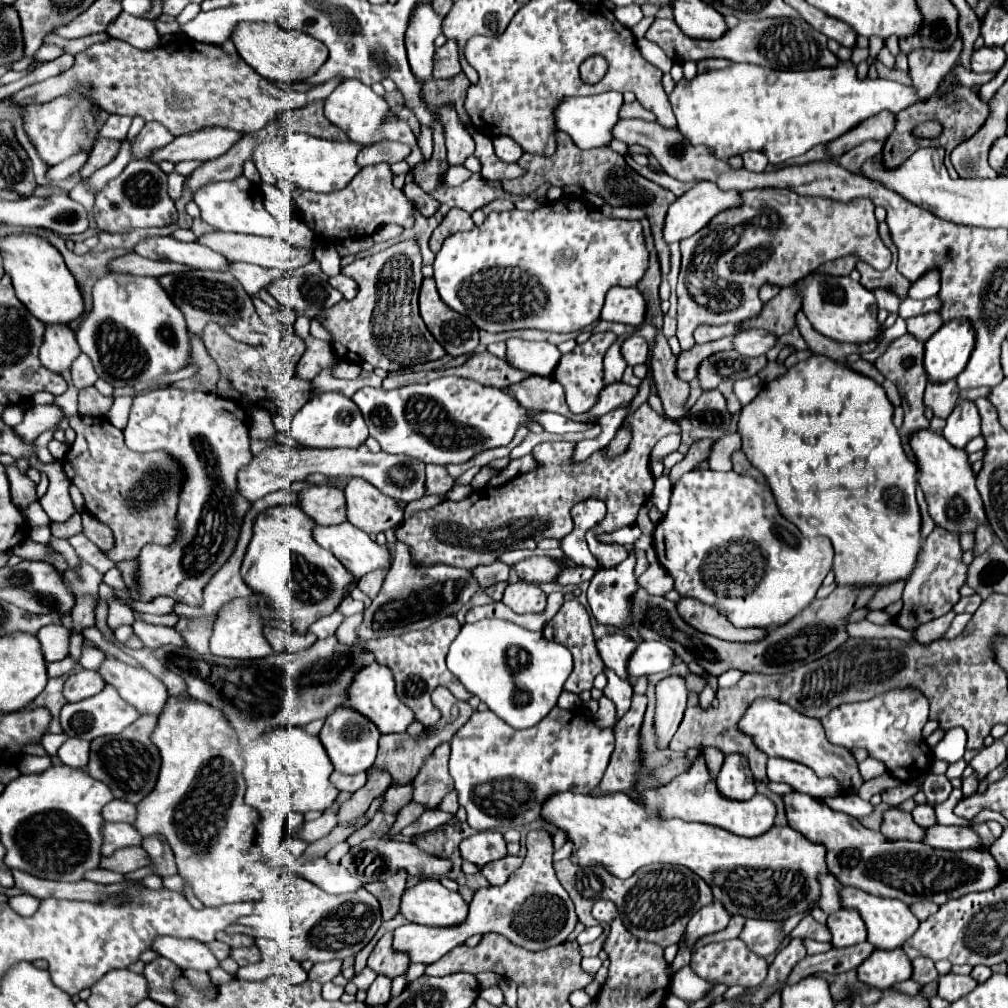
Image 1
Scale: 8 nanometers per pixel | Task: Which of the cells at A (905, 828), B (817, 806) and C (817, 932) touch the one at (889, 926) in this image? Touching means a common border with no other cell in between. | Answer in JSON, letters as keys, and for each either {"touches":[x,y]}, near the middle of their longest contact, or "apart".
{"A":"apart","B":{"touches":[877,894]},"C":"apart"}

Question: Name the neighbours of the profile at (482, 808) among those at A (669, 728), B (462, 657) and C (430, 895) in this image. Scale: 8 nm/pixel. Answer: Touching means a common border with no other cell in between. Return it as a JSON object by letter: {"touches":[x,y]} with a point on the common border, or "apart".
{"A":"apart","B":{"touches":[519,728]},"C":"apart"}

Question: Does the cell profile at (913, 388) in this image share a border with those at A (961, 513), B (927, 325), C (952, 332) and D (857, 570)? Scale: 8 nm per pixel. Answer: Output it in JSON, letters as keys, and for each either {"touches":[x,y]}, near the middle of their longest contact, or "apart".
{"A":{"touches":[908,441]},"B":{"touches":[915,337]},"C":{"touches":[923,363]},"D":{"touches":[903,447]}}

